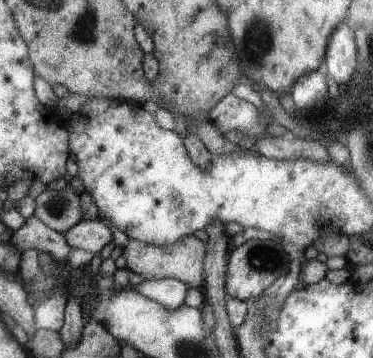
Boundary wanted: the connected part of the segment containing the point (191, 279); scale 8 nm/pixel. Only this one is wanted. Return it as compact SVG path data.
M195 235L182 236L177 243L168 247L143 243L135 239L129 239L127 245L122 248L122 256L126 260L126 266L133 273L141 274L144 280L178 278L186 282L189 287L199 286L203 280L203 256L206 256L205 243Z

